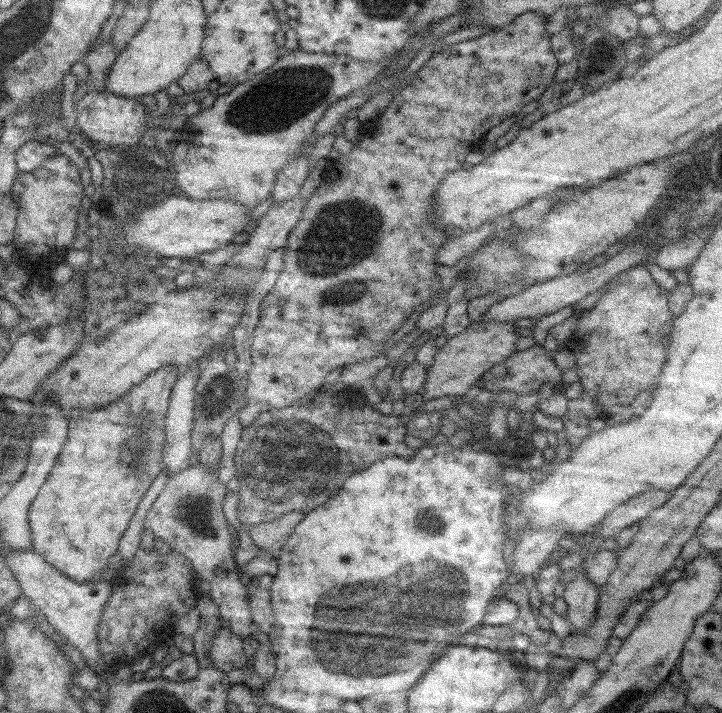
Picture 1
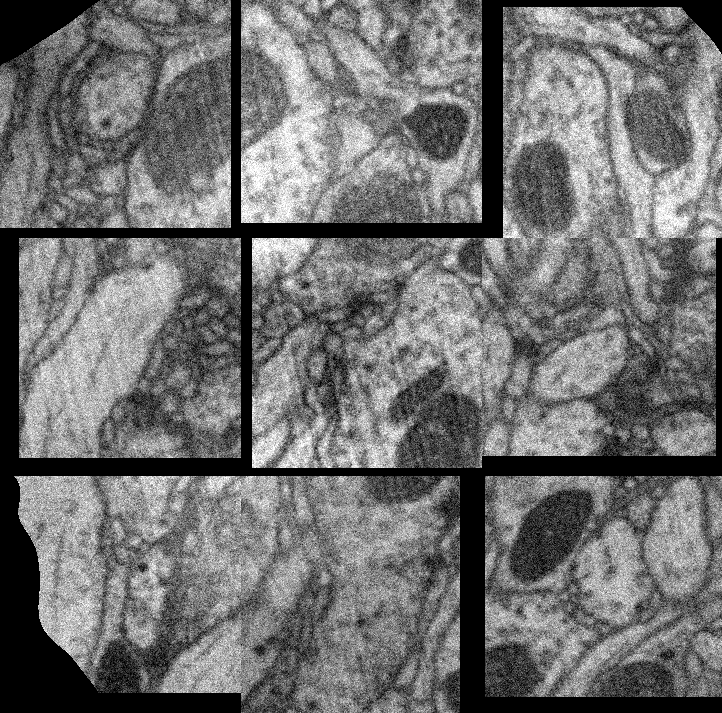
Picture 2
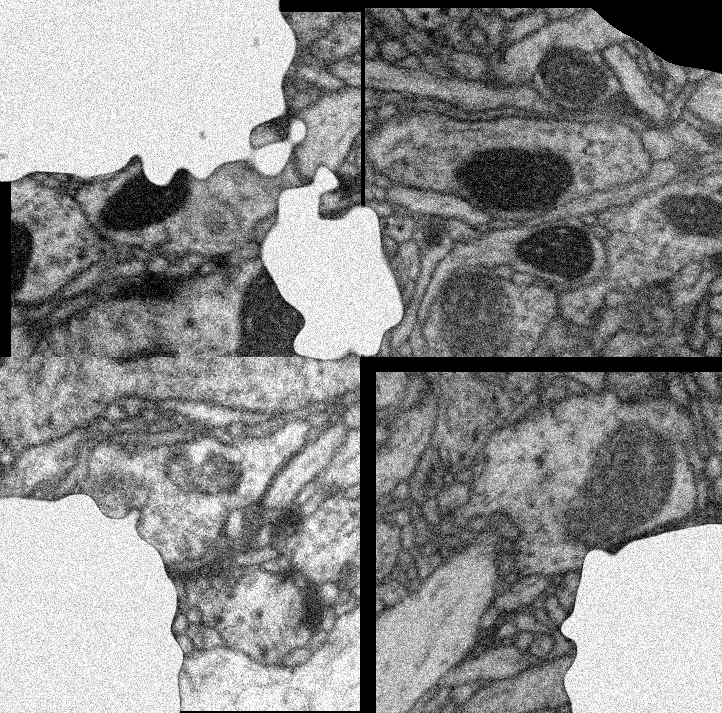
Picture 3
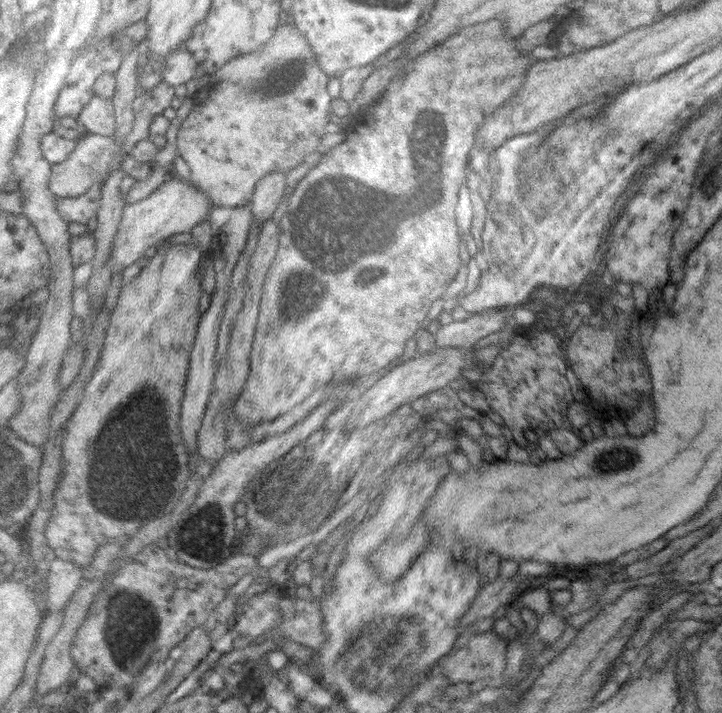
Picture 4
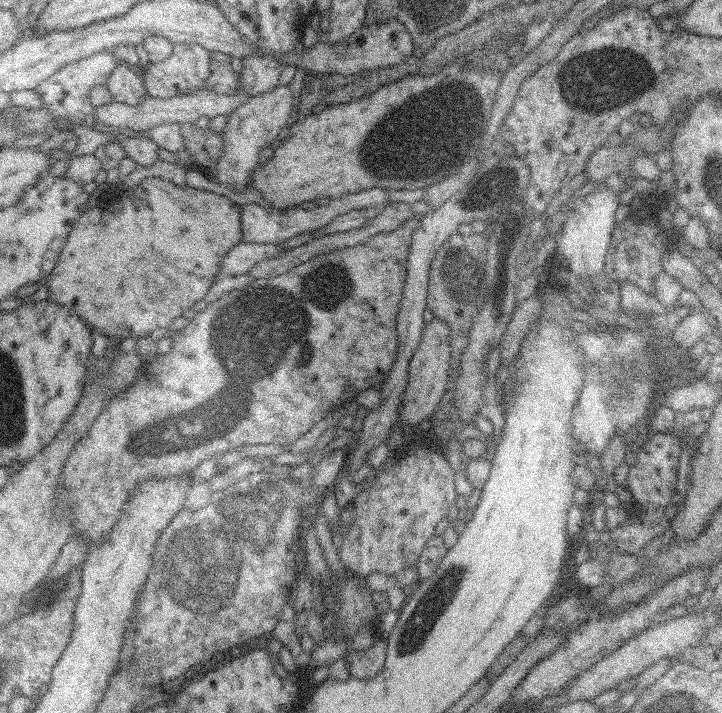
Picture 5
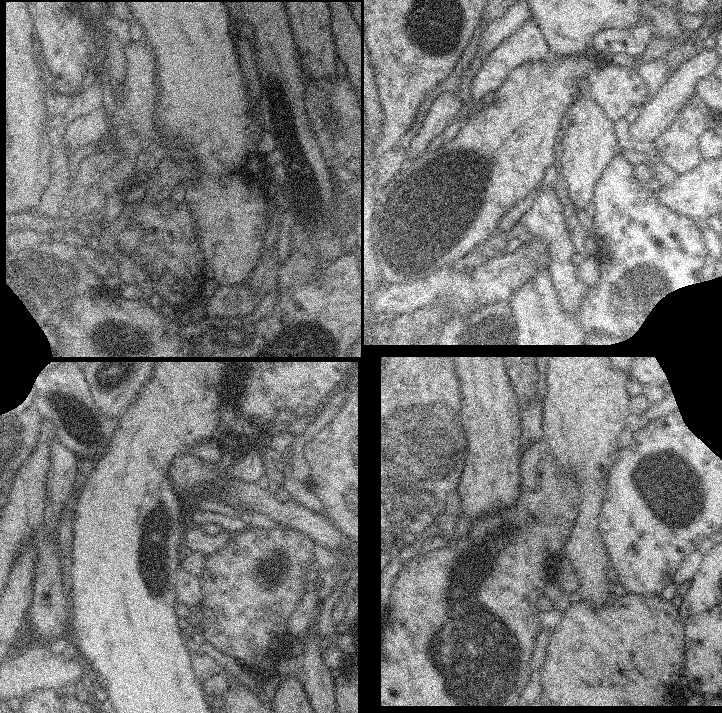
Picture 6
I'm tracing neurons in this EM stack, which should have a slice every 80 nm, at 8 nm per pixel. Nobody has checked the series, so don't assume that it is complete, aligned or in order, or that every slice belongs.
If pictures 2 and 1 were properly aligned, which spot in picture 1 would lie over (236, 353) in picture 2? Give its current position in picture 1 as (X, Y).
(494, 408)

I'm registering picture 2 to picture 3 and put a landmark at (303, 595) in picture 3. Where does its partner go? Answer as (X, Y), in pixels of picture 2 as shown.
(167, 430)

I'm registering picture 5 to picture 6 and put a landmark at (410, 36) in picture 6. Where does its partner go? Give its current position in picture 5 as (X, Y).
(357, 288)

